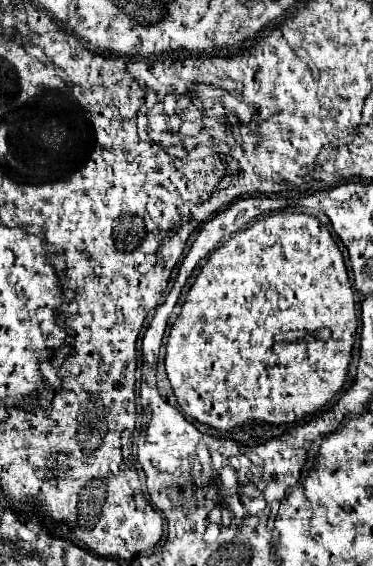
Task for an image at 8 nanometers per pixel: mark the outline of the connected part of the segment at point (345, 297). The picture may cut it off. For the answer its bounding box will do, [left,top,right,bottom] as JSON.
[165,213,357,431]

